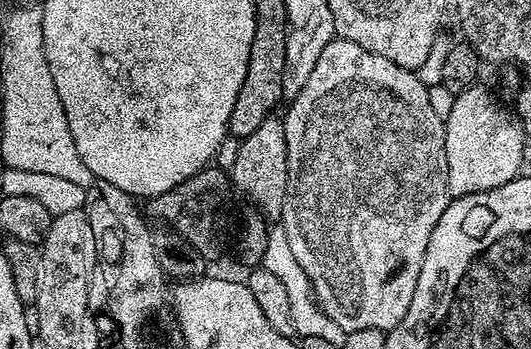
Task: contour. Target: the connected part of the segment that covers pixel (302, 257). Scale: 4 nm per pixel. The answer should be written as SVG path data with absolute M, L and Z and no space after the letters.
M334 37L320 52L320 60L316 60L316 68L312 68L312 76L300 88L298 95L289 99L290 106L284 113L284 141L288 144L288 188L284 196L284 208L280 215L280 224L284 232L288 232L288 240L292 240L292 252L296 252L296 260L300 260L300 268L308 272L310 286L318 299L318 307L340 328L348 332L360 328L376 328L388 332L404 320L404 312L408 312L408 304L412 304L412 292L416 292L416 280L420 280L420 268L424 264L424 256L428 252L428 240L432 240L432 228L444 216L444 208L452 201L448 192L448 160L446 159L446 124L442 121L428 98L427 86L412 70L400 68L400 64L392 64L392 60L384 60L384 56L376 56L376 52L368 52L360 48L360 44L352 44L352 40Z

